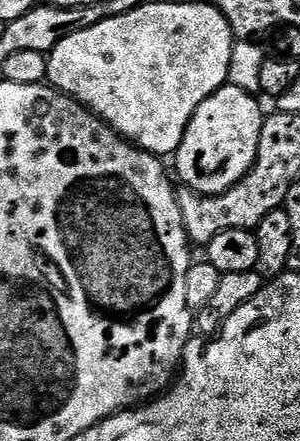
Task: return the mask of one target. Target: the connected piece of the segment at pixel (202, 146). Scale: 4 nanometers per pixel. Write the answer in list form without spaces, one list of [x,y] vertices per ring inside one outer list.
[[[224,86],[197,106],[181,138],[181,146],[173,157],[175,168],[183,179],[182,187],[203,196],[220,196],[245,178],[257,158],[257,146],[265,119],[265,112],[259,109],[255,99],[252,93],[245,90]]]

